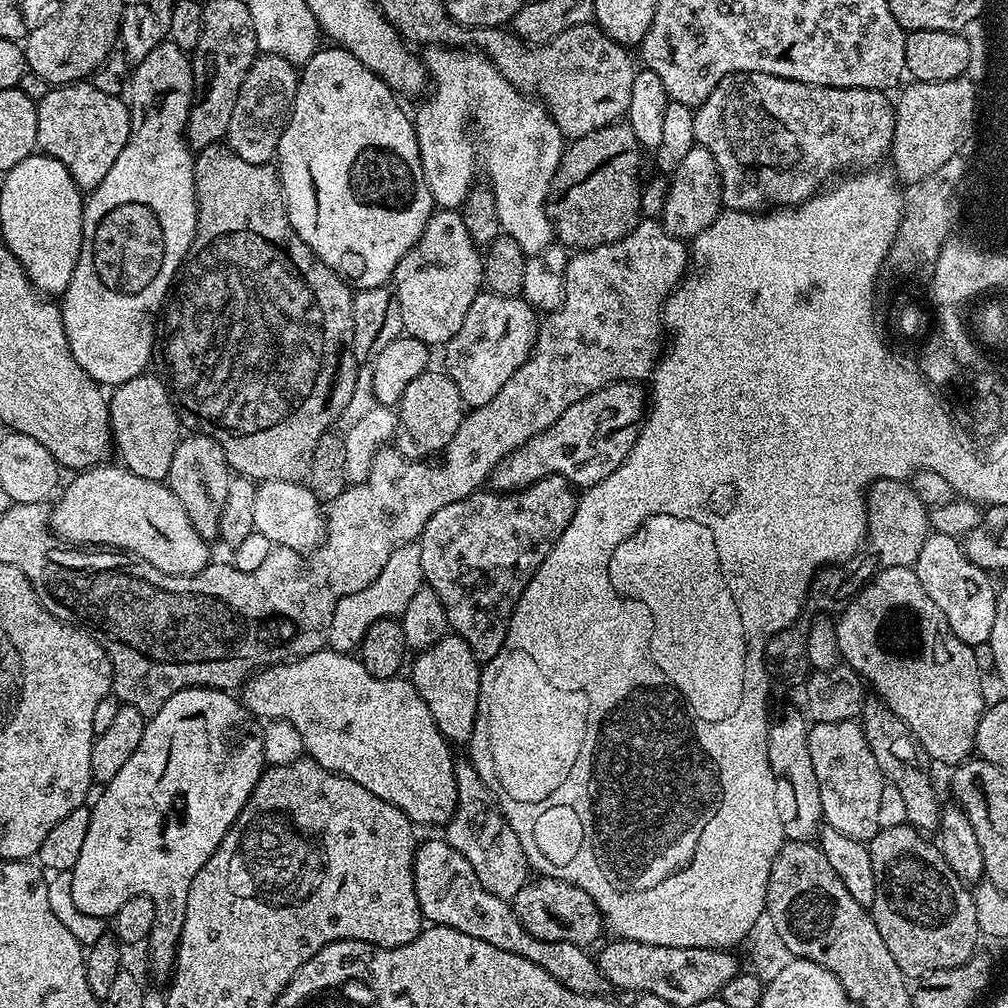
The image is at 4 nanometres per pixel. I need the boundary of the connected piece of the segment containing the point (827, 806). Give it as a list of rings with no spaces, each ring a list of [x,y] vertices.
[[[856,720],[812,724],[808,729],[808,745],[822,798],[823,823],[855,840],[873,840],[882,827],[880,807],[884,804],[886,781],[878,770],[878,762],[874,762],[874,754],[870,754],[863,728]]]

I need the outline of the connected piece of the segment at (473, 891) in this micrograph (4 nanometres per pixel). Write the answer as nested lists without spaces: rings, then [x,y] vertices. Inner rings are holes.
[[[444,838],[428,840],[425,844],[423,841],[417,847],[414,890],[418,894],[420,915],[425,921],[441,928],[453,928],[462,934],[470,934],[470,938],[479,938],[481,942],[490,942],[490,946],[498,946],[498,950],[506,950],[506,954],[518,954],[518,958],[526,958],[526,962],[542,966],[542,970],[562,982],[562,986],[580,994],[594,996],[605,991],[606,981],[600,975],[599,963],[593,957],[591,960],[581,945],[534,938],[534,934],[530,934],[526,926],[518,922],[511,903],[486,890],[470,862]]]

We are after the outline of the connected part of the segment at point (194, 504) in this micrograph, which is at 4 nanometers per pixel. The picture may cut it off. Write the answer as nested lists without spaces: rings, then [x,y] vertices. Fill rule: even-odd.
[[[203,434],[195,435],[185,435],[174,450],[174,459],[170,461],[166,483],[174,498],[182,502],[182,510],[186,510],[186,518],[190,518],[194,530],[198,530],[203,540],[212,542],[220,534],[222,505],[226,502],[230,469],[222,446],[218,446],[214,438]]]

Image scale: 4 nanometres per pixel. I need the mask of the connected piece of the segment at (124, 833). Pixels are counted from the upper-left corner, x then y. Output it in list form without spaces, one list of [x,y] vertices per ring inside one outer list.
[[[187,688],[174,694],[174,698],[170,698],[170,702],[166,702],[166,706],[162,706],[162,710],[158,710],[158,714],[151,716],[145,723],[142,742],[138,742],[138,750],[130,757],[130,762],[126,762],[126,766],[122,766],[122,770],[118,770],[118,774],[114,774],[114,778],[110,778],[110,782],[103,785],[101,792],[104,793],[97,798],[96,804],[91,805],[90,831],[86,834],[81,853],[78,854],[78,862],[74,862],[71,870],[73,874],[71,893],[76,906],[83,910],[102,910],[100,908],[108,907],[111,909],[114,904],[112,892],[149,896],[161,921],[166,920],[173,928],[179,928],[186,922],[186,898],[190,898],[190,882],[194,882],[194,874],[198,874],[198,870],[206,866],[210,854],[218,850],[222,838],[226,838],[230,826],[234,826],[242,806],[246,806],[258,778],[266,767],[261,725],[257,717],[253,716],[237,697],[235,700],[232,696],[235,695],[231,691],[218,688]]]

